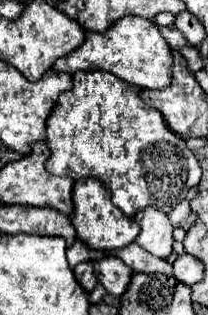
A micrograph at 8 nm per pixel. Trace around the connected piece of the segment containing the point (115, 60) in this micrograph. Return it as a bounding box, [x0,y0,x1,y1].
[53,17,171,87]

